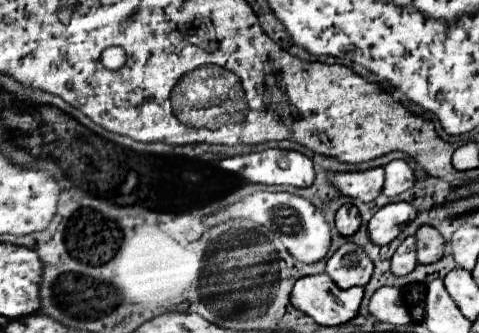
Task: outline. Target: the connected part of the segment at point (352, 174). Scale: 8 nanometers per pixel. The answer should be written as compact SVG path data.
M374 167L374 169L366 169L366 171L346 171L346 173L326 171L326 177L342 195L360 199L364 203L376 199L384 185L382 167Z

